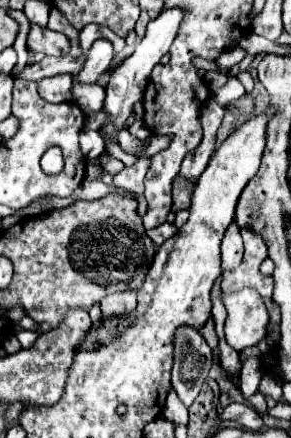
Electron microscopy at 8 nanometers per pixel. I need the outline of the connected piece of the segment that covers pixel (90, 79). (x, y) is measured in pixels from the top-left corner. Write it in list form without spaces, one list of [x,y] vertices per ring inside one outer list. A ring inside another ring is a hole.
[[[97,39],[87,53],[87,61],[83,71],[77,75],[81,83],[95,83],[101,73],[109,69],[113,59],[113,43],[109,39]]]

